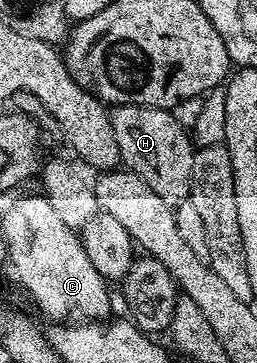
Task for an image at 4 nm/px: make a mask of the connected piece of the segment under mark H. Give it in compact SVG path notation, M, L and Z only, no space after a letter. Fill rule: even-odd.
M120 106L110 114L110 124L122 162L132 173L140 175L156 196L177 204L189 195L196 146L187 127L181 126L170 110L157 110L151 106Z

